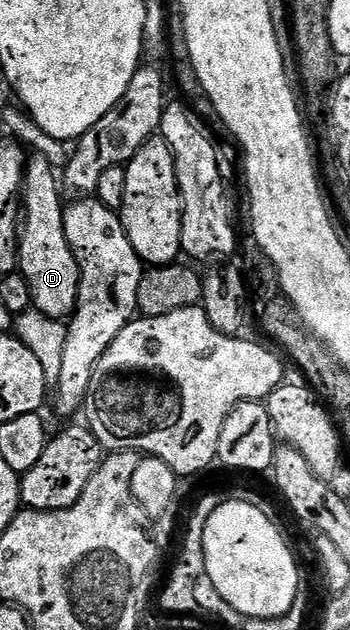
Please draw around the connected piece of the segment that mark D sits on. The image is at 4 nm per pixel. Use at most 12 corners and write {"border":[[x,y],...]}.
{"border":[[29,156],[18,272],[32,304],[71,318],[80,268],[58,173]]}

